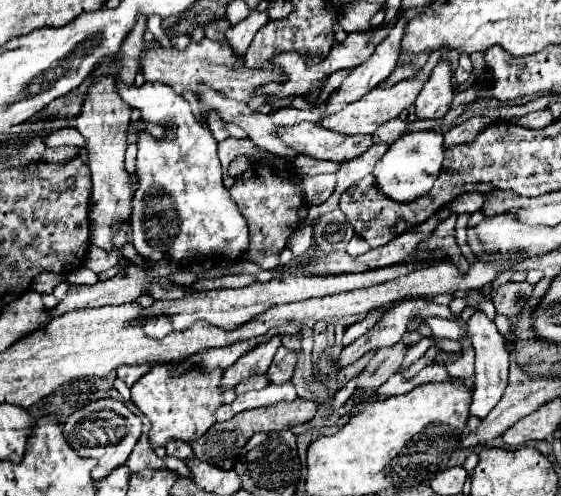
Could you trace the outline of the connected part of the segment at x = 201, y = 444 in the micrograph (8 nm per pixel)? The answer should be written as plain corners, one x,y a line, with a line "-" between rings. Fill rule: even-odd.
294,400
292,404
274,404
274,406
266,406
260,410
248,410
248,412
240,412
236,414
232,420
226,420
222,424
214,424
200,440
196,440
194,446
194,456
198,460
204,460
216,468
222,470
232,470
236,464
236,456
240,454
240,448
256,434
256,432
280,432
280,430
288,430
296,424
304,424
308,420
314,418
318,406
314,402
308,400

